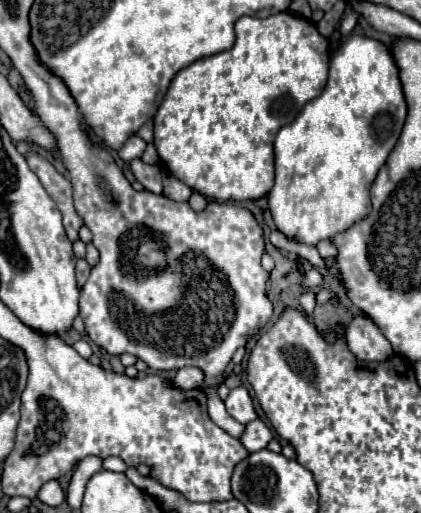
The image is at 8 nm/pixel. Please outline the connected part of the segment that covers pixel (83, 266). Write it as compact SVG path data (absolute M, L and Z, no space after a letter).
M78 259L78 263L76 263L76 279L78 279L78 287L84 287L88 275L90 275L90 265L88 265L88 261L86 261L86 259Z

